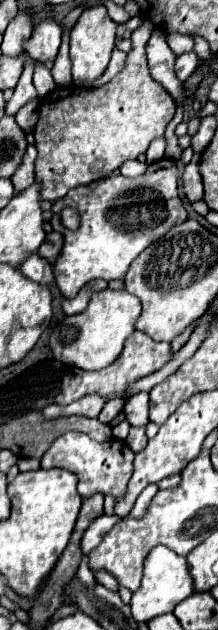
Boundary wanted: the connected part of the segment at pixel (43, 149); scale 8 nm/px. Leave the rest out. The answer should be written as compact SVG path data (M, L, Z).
M146 19L134 33L132 33L132 51L128 53L124 69L106 85L98 89L78 89L78 87L58 87L52 93L48 93L38 107L38 123L34 129L38 159L36 159L36 181L42 183L40 195L46 201L62 199L70 189L76 189L80 185L90 185L102 177L108 177L112 171L116 171L124 161L136 159L138 155L146 153L150 143L164 135L166 125L172 121L176 113L174 99L150 77L148 63L146 63L146 41L150 39L154 25Z

